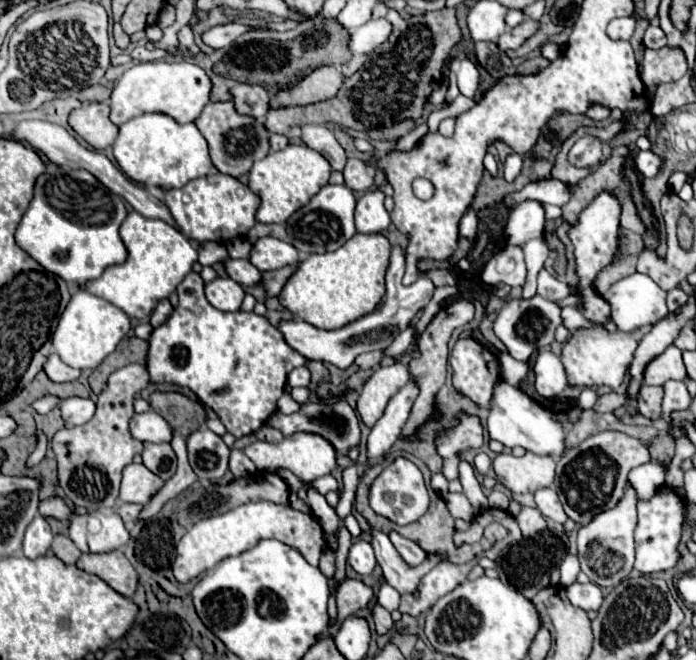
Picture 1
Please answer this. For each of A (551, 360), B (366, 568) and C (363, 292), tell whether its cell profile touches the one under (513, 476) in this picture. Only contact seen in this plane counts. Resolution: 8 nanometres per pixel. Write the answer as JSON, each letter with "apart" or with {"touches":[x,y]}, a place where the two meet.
{"A":"apart","B":"apart","C":"apart"}

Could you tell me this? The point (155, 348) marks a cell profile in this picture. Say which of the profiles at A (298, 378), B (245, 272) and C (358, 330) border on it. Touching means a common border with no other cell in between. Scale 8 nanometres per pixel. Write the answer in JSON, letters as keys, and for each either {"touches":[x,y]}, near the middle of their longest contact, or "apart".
{"A":{"touches":[291,370]},"B":"apart","C":{"touches":[290,345]}}

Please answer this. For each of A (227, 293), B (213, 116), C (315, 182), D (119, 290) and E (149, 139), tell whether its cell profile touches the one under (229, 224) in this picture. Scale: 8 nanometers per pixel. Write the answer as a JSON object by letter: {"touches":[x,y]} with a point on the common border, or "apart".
{"A":"apart","B":{"touches":[229,174]},"C":{"touches":[257,199]},"D":{"touches":[187,236]},"E":{"touches":[188,181]}}

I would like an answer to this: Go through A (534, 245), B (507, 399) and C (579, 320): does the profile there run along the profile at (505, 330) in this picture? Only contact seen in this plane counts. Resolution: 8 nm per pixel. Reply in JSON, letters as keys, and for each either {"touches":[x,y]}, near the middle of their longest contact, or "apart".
{"A":{"touches":[527,297]},"B":"apart","C":{"touches":[561,317]}}

